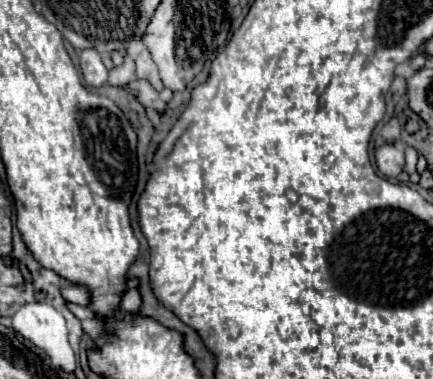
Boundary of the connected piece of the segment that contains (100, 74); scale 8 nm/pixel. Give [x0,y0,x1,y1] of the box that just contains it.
[80,48,108,88]

